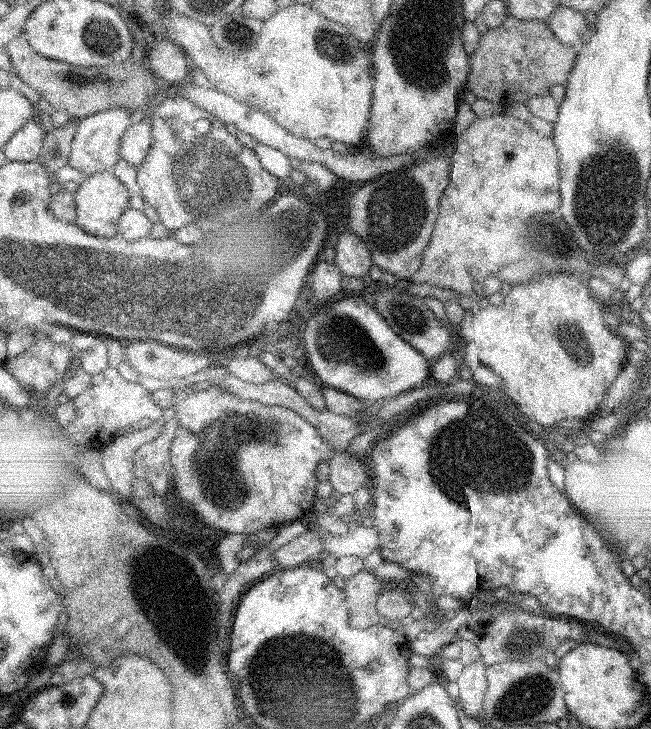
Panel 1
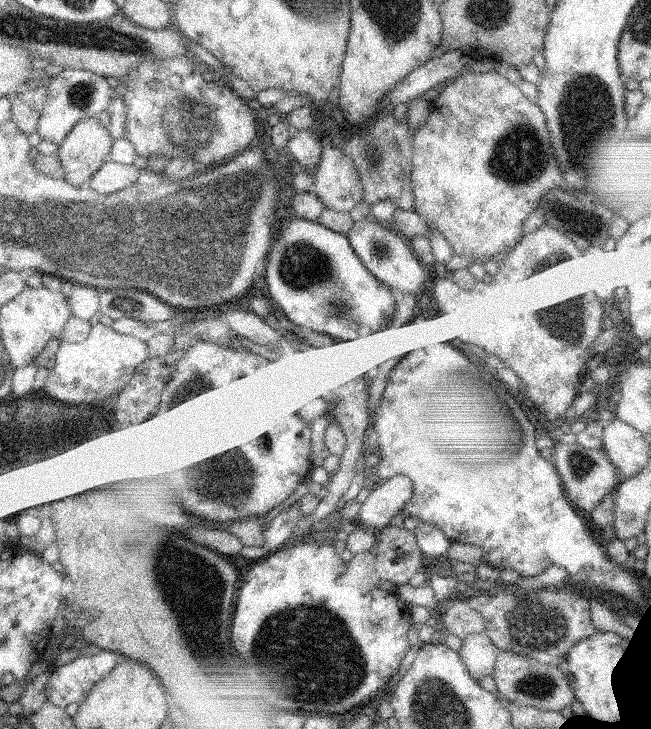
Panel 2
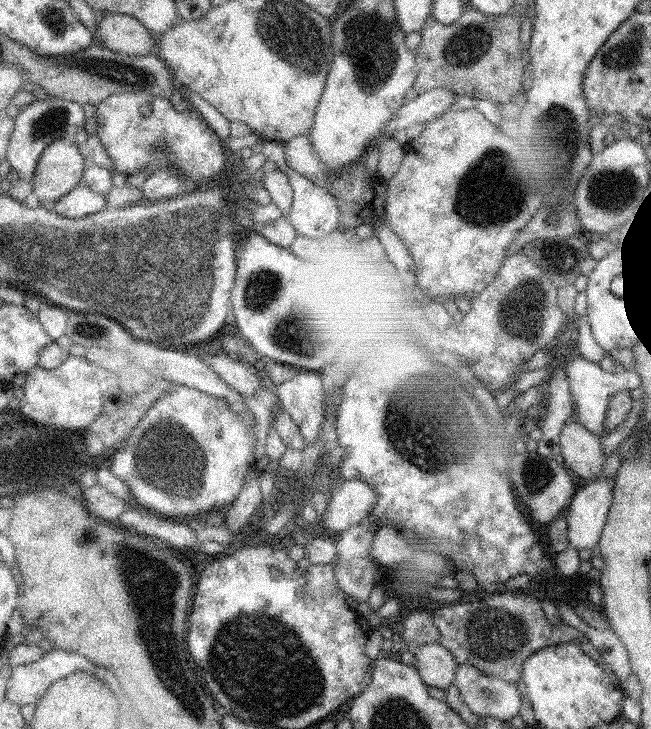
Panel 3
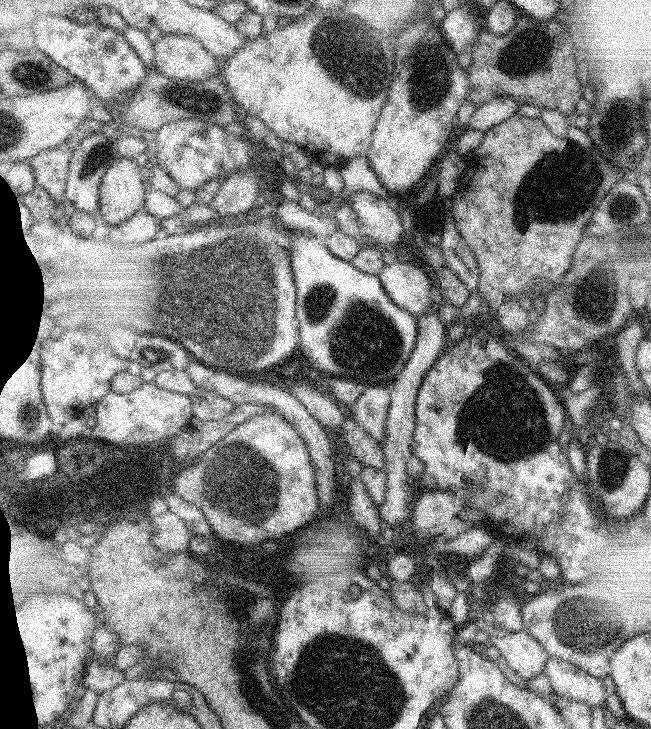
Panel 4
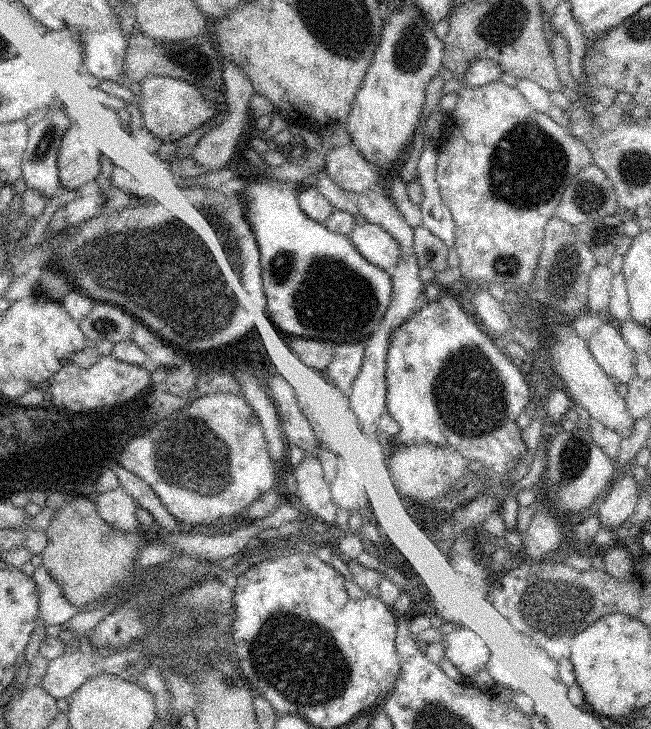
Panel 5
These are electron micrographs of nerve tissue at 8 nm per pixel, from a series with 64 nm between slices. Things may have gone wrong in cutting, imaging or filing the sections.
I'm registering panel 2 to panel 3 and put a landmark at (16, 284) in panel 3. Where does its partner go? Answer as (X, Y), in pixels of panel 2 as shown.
(46, 261)

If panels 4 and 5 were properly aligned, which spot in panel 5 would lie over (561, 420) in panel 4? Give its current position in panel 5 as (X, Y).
(527, 403)

